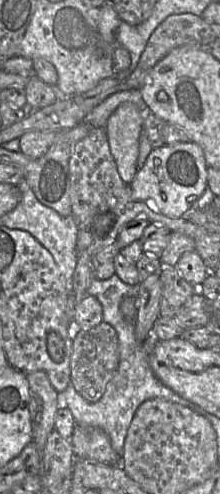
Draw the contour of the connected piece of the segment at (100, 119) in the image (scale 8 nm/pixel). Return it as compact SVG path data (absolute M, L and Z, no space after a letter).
M129 89L110 95L86 115L83 122L93 127L105 127L108 118L124 102L131 102L138 106L144 112L144 119L152 113L143 100L141 91L139 89Z

